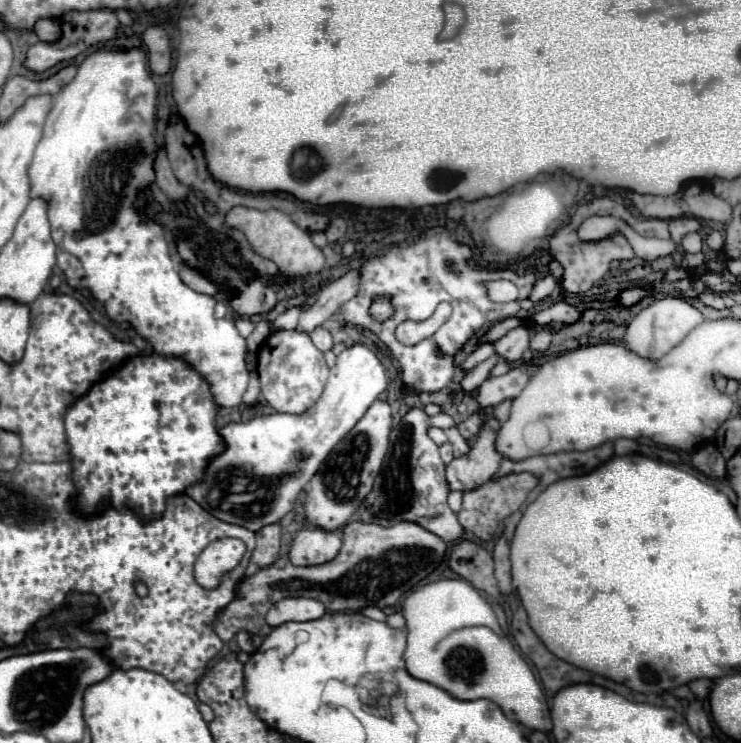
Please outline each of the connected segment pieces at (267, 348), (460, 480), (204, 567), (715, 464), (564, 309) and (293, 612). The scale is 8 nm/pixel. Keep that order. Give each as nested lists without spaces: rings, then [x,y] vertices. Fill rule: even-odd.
[[[277,331],[269,337],[257,357],[257,373],[261,379],[261,395],[279,413],[303,413],[323,393],[329,367],[323,353],[313,345],[311,337],[301,331]]]
[[[483,427],[479,437],[471,445],[471,451],[447,465],[447,481],[453,491],[463,493],[477,489],[497,473],[505,457],[497,451],[495,439],[497,431],[491,427]]]
[[[217,539],[209,543],[195,563],[195,579],[201,587],[213,589],[219,585],[225,571],[231,571],[243,557],[237,549],[237,539]]]
[[[713,445],[695,449],[691,453],[691,463],[707,477],[715,477],[715,479],[725,477],[725,459]]]
[[[555,303],[549,309],[543,309],[539,313],[529,315],[529,321],[537,323],[537,325],[547,325],[551,321],[559,321],[559,323],[575,323],[581,317],[581,311],[575,309],[569,303]]]
[[[287,597],[285,601],[277,601],[273,609],[267,613],[267,623],[277,627],[287,621],[313,621],[325,615],[325,605],[321,601],[313,601],[309,597]]]

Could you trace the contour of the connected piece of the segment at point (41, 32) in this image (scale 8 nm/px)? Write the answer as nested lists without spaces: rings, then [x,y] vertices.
[[[41,19],[37,21],[37,25],[33,25],[33,31],[35,35],[41,39],[41,41],[57,41],[61,37],[61,27],[55,19]]]

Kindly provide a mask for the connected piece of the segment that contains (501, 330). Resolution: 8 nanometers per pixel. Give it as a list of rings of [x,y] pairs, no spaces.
[[[511,317],[511,319],[499,321],[499,323],[493,325],[491,331],[483,337],[483,341],[491,341],[491,343],[495,343],[495,341],[499,341],[499,339],[509,331],[509,329],[513,329],[513,327],[517,327],[517,325],[523,325],[523,323],[527,323],[527,321],[521,319],[521,317]]]

